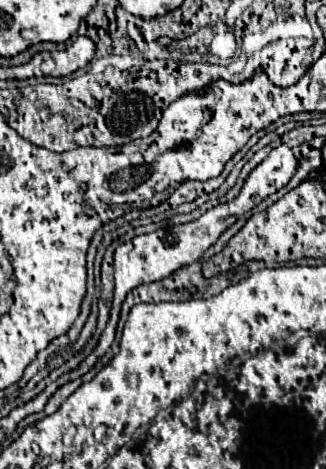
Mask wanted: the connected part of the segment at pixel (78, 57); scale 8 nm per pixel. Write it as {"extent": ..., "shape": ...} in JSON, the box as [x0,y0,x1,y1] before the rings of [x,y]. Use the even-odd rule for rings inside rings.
{"extent":[64,36,94,74],"shape":[[[78,36],[64,52],[66,52],[66,56],[70,56],[70,72],[66,72],[66,74],[72,74],[78,68],[84,68],[92,60],[94,42],[88,36]]]}

